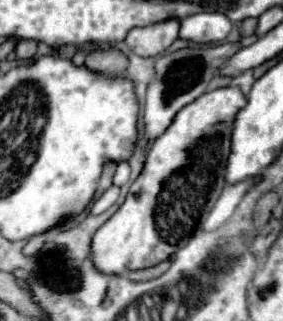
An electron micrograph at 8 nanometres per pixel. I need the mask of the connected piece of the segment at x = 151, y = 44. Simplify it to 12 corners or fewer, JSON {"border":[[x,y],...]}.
{"border":[[179,20],[135,28],[125,44],[143,58],[165,52]]}

